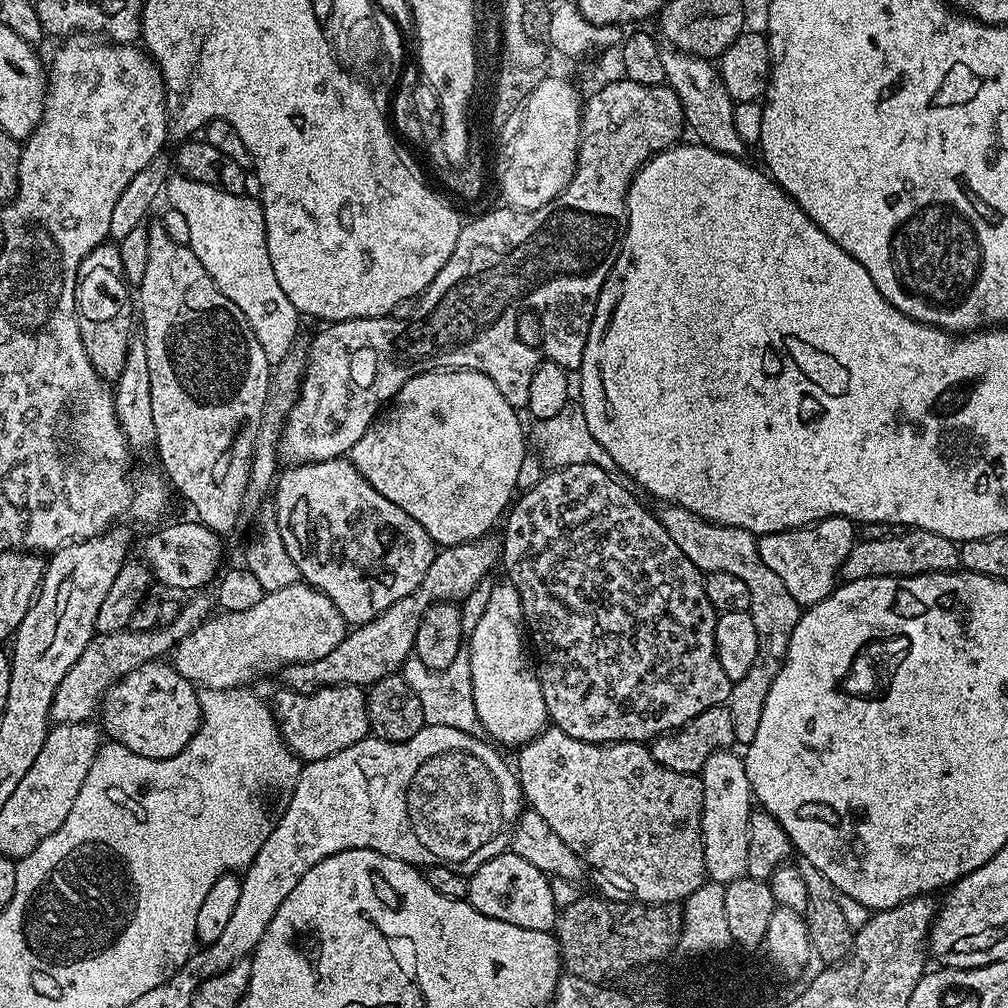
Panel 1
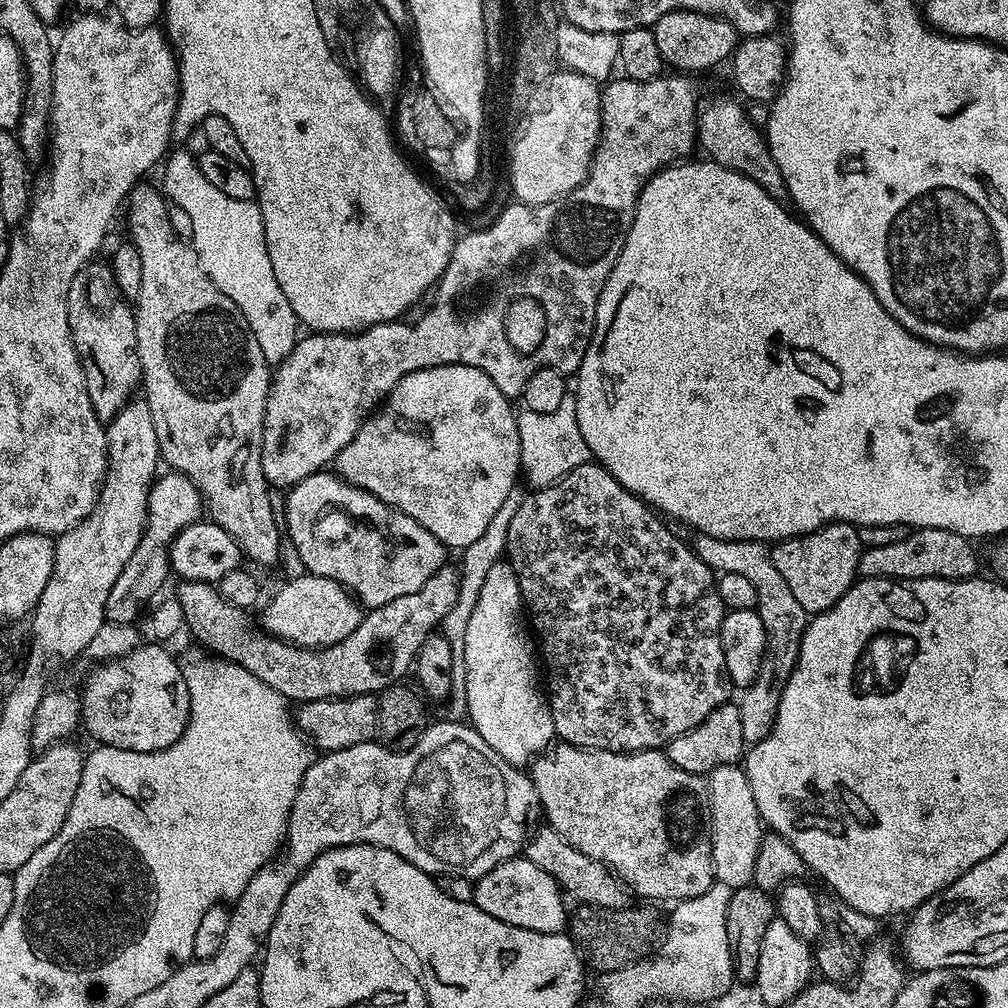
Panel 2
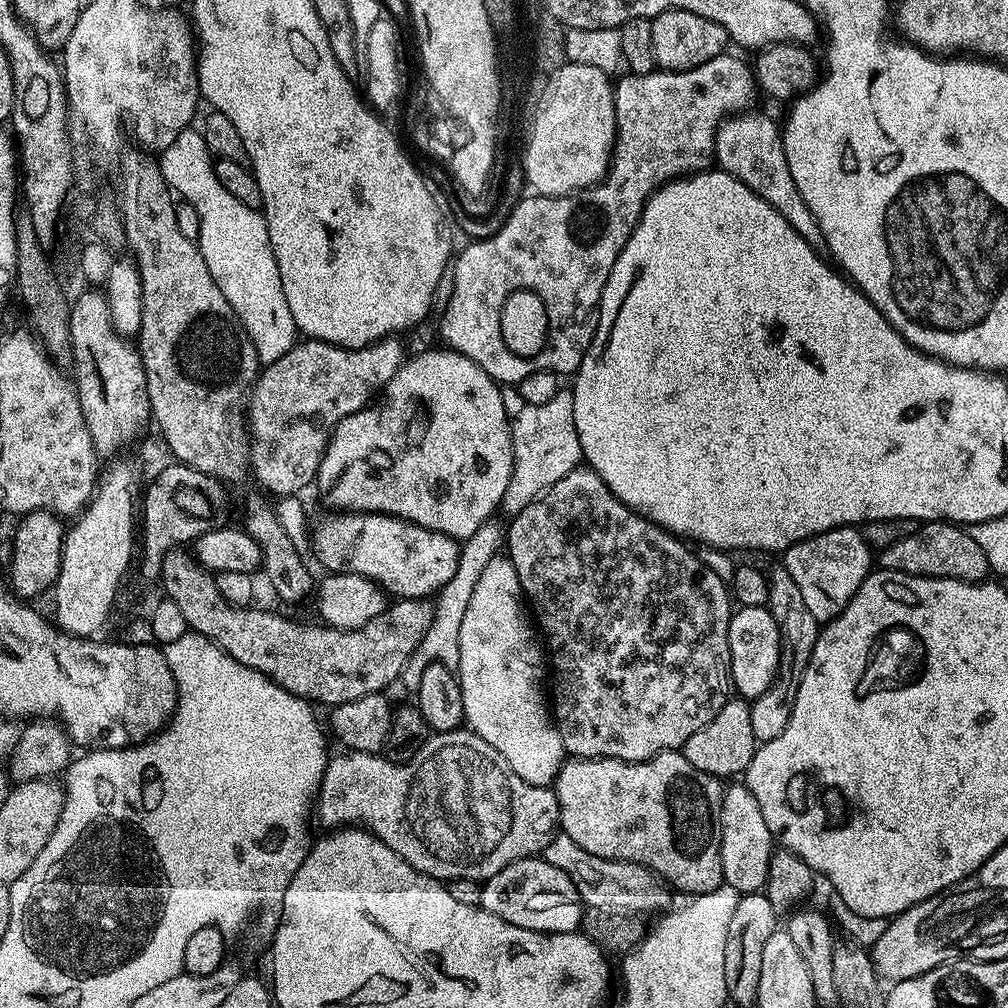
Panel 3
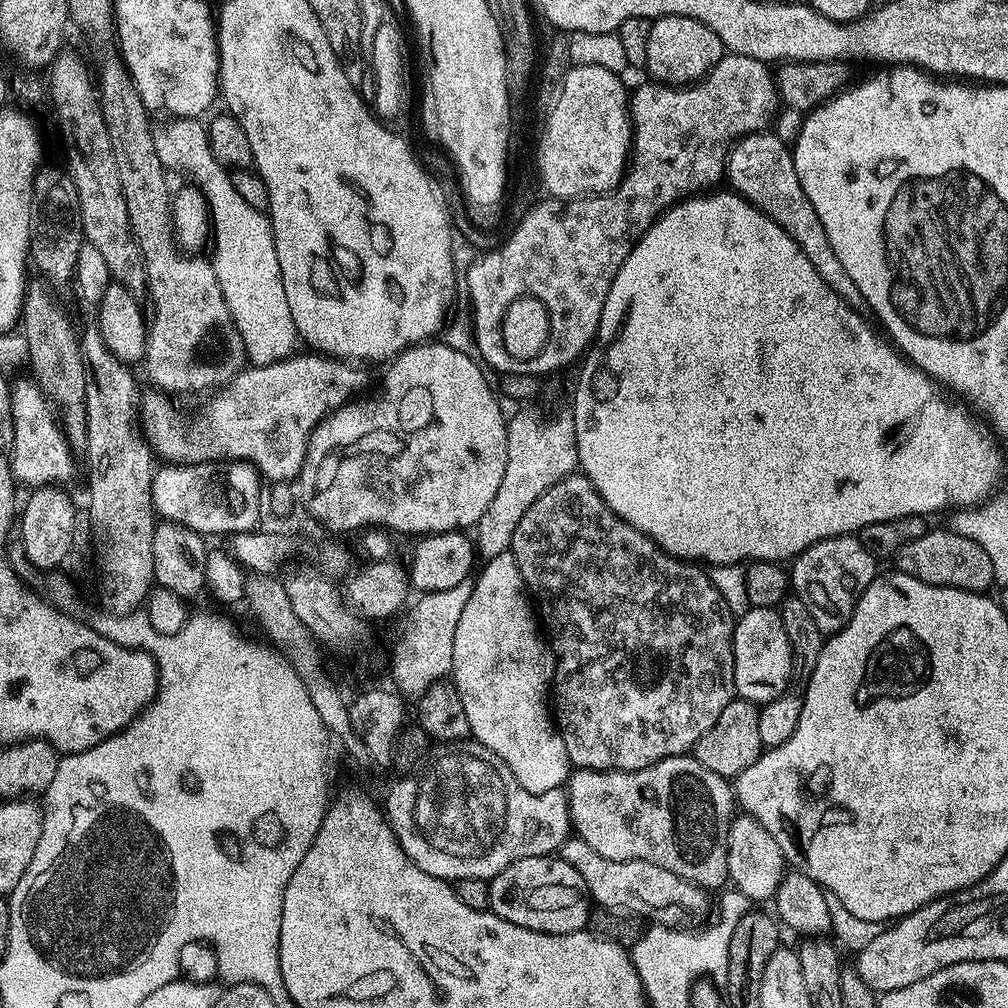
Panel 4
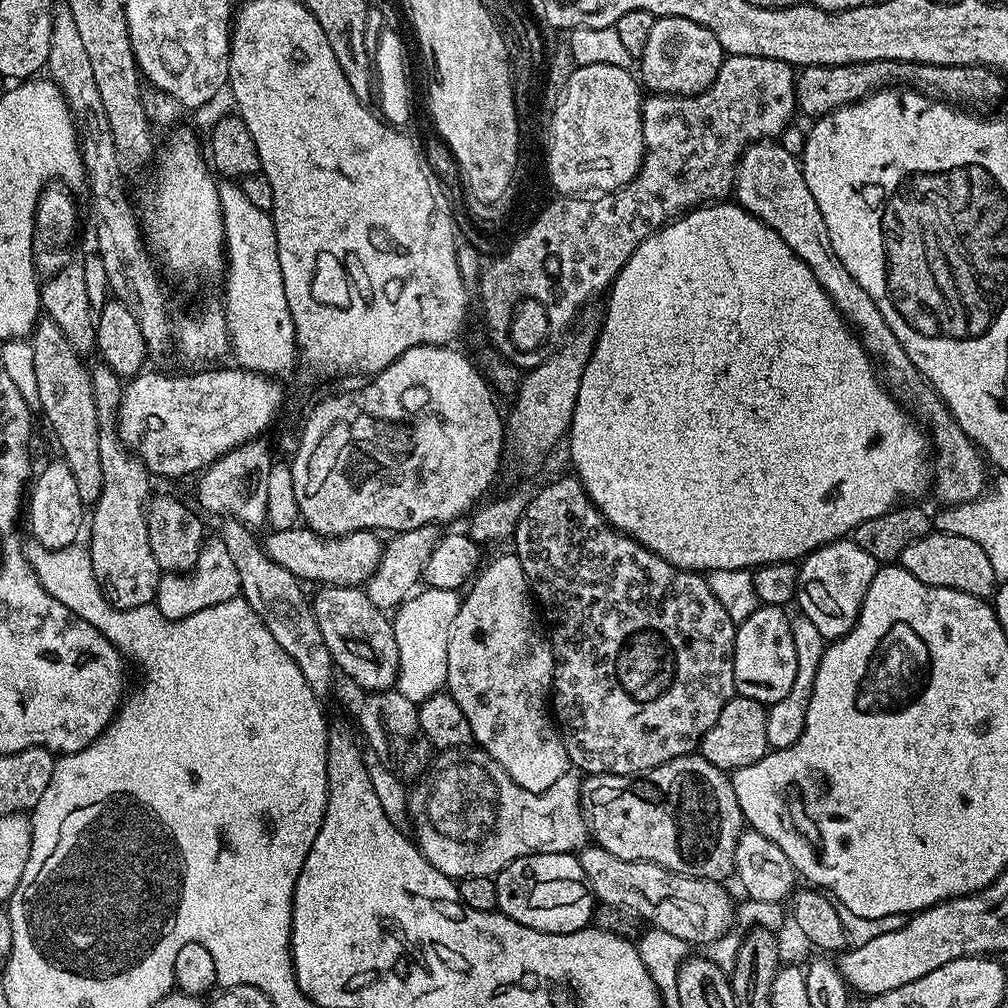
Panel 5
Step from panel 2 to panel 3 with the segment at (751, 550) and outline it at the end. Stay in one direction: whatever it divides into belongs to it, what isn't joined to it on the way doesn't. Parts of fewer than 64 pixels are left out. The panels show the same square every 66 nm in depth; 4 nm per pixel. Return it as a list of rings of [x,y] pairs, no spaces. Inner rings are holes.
[[[776,566],[773,572],[767,573],[768,602],[767,608],[778,624],[780,631],[780,671],[776,673],[776,681],[768,687],[766,694],[755,697],[751,701],[750,710],[751,728],[754,729],[754,738],[760,744],[770,742],[786,730],[786,722],[790,722],[790,714],[794,706],[794,698],[798,694],[798,686],[806,666],[810,662],[810,654],[814,650],[816,637],[820,635],[821,625],[806,610],[806,601],[802,599],[802,590],[790,578],[790,574],[782,566]]]

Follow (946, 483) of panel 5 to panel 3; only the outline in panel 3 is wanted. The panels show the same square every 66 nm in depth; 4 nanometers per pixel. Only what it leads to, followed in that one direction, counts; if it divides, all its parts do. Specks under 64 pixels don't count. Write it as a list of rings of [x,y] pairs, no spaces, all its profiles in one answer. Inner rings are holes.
[[[741,114],[729,116],[716,130],[716,155],[715,163],[719,171],[729,172],[738,182],[750,186],[758,198],[762,198],[786,218],[798,234],[810,245],[811,248],[820,250],[825,247],[824,235],[820,233],[818,222],[814,214],[802,202],[802,196],[798,194],[798,188],[794,186],[794,178],[790,178],[790,168],[786,166],[784,143],[782,132],[768,116],[752,116],[753,114]]]

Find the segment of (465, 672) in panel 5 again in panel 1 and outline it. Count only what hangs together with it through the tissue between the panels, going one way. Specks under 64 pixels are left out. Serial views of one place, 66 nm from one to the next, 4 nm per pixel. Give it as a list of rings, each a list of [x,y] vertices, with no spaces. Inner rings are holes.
[[[507,582],[494,584],[490,602],[487,603],[482,618],[467,637],[466,655],[474,682],[474,708],[478,710],[483,731],[488,731],[487,735],[497,745],[529,744],[539,732],[549,727],[546,698],[542,698],[540,677],[526,647],[522,598],[518,598],[518,590],[514,585]]]

